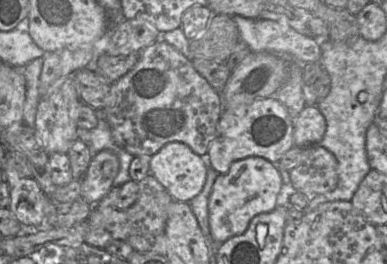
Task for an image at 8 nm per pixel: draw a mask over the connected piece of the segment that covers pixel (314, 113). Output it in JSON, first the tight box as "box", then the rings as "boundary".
{"box":[294,105,326,148],"boundary":[[[306,105],[294,120],[294,145],[305,148],[321,144],[326,124],[317,105]]]}

